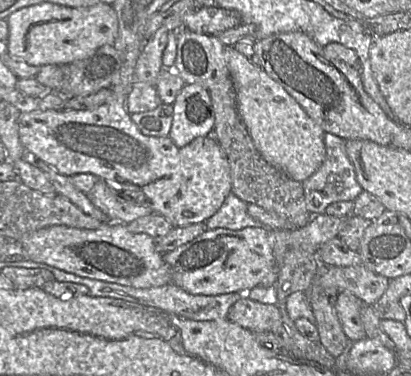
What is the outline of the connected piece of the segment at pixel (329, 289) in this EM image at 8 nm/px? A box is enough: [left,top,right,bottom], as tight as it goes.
[317,264,389,305]

